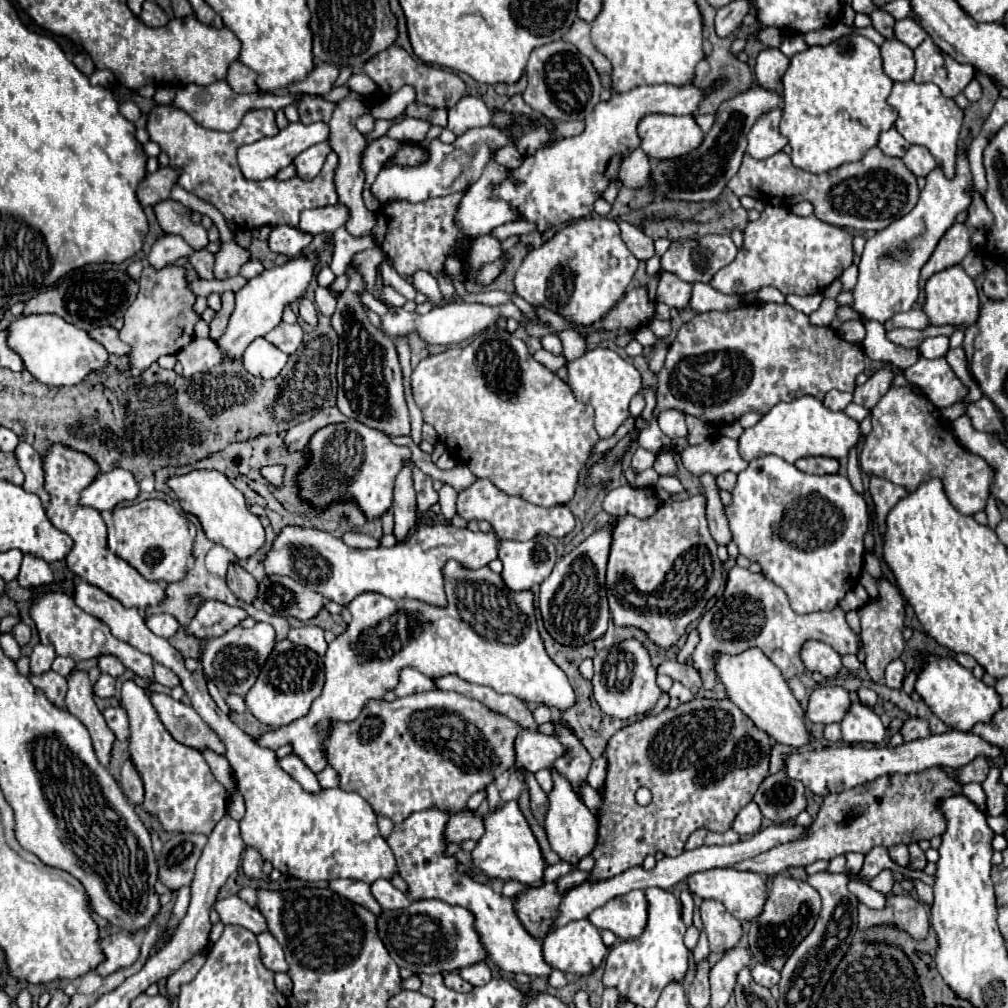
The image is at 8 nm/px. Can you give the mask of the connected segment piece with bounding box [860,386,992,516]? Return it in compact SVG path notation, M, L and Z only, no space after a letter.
M894 386L872 408L872 432L864 438L860 468L868 476L886 478L908 492L914 492L920 484L932 478L940 478L952 506L968 516L984 510L992 482L992 468L984 458L968 452L956 440L940 410L926 396L916 394L910 388Z

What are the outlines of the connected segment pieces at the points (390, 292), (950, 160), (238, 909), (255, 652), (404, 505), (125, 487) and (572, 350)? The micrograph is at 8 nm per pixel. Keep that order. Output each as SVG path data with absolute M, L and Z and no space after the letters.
M384 286L384 298L392 306L404 306L404 302L406 302L406 298L400 292L396 292L392 286Z
M896 82L892 94L888 96L888 104L898 110L896 130L910 142L930 150L936 162L942 166L946 178L954 178L956 174L956 150L958 150L958 134L962 126L962 110L954 104L954 100L940 94L936 84L916 84Z
M238 896L216 900L214 910L220 914L224 924L238 924L254 934L266 932L266 920L262 918L262 914L256 908L252 908L248 902L240 900Z
M258 622L254 628L236 626L230 632L226 632L224 636L212 638L206 642L204 652L202 652L204 674L216 684L218 690L244 696L254 686L254 682L260 674L260 668L270 654L270 648L274 648L274 642L276 642L276 636L274 636L274 628L270 624Z
M410 460L404 462L402 470L396 476L396 486L394 486L392 512L394 512L394 522L396 522L394 534L396 534L398 542L404 540L408 528L418 518L416 492L414 492L414 484L412 484L412 470L414 470L414 464Z
M114 468L106 474L98 474L92 480L92 484L88 484L82 490L78 504L92 506L98 512L104 512L112 510L116 504L124 500L134 500L136 496L138 496L138 486L134 476L122 468Z
M560 330L558 338L562 340L566 362L570 362L586 352L586 336L580 334L578 330Z

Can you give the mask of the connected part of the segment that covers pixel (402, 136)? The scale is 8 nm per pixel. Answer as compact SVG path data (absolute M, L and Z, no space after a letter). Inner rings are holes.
M404 116L404 120L396 122L390 130L388 136L396 138L400 142L410 142L410 144L418 144L424 140L424 136L430 130L430 122L420 120L420 118L412 118L412 116Z

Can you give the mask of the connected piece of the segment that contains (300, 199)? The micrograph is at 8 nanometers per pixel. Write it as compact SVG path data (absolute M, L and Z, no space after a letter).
M164 104L164 106L154 106L150 110L146 130L150 134L150 140L156 142L162 148L162 152L170 156L170 168L180 172L178 184L184 190L196 194L200 200L210 202L214 208L222 212L226 222L238 224L238 228L254 230L260 226L280 226L280 224L296 226L300 222L300 214L306 208L318 208L338 202L338 192L334 184L334 174L338 166L336 152L330 152L322 172L310 182L300 180L298 176L286 182L276 182L276 178L268 178L266 182L252 182L242 176L236 164L236 150L242 144L252 144L260 138L274 136L278 132L272 110L248 112L242 118L238 130L220 132L200 126L182 108Z

